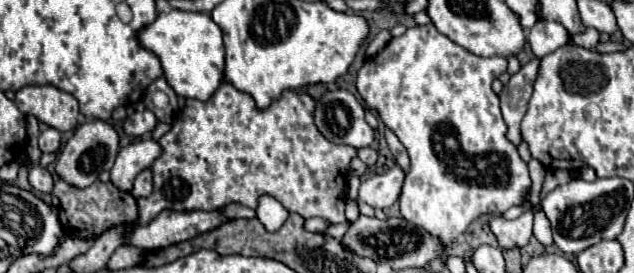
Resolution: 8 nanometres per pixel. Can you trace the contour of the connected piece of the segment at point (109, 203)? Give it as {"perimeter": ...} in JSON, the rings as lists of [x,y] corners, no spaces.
{"perimeter":[[[61,178],[55,180],[53,196],[59,198],[59,220],[69,236],[77,238],[97,238],[105,230],[121,224],[131,224],[137,220],[137,202],[129,192],[121,192],[111,182],[93,182],[87,188],[75,188]]]}

